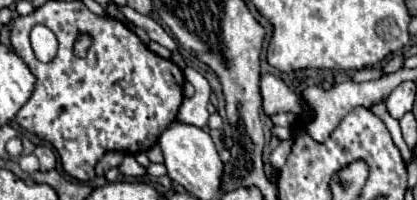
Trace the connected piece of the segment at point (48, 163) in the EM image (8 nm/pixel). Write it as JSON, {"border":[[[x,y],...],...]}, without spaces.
{"border":[[[37,146],[33,154],[39,158],[39,164],[41,164],[39,170],[41,170],[41,172],[45,172],[45,170],[53,170],[53,168],[55,168],[57,158],[55,158],[55,152],[53,152],[51,148],[47,148],[47,146]]]}

